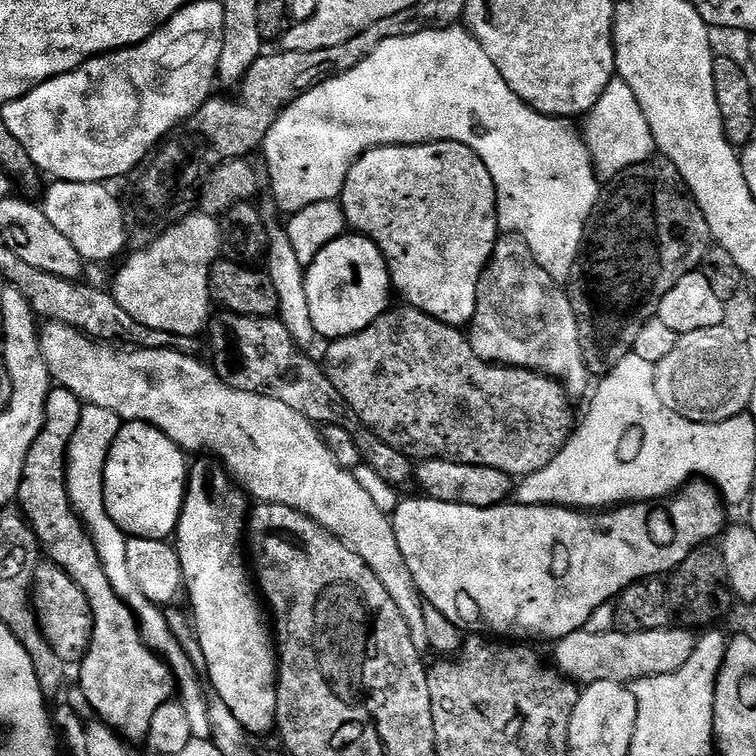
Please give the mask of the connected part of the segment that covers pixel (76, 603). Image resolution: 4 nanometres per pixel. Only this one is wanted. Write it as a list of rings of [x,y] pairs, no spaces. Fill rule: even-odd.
[[[51,562],[41,563],[34,577],[34,607],[40,620],[40,628],[44,637],[54,646],[58,658],[62,658],[69,666],[79,665],[92,645],[94,634],[94,618],[92,607],[78,582],[66,574],[58,565]]]

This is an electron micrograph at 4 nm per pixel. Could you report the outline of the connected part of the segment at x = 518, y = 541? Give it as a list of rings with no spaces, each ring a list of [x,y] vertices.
[[[699,478],[685,484],[671,498],[665,498],[656,503],[621,504],[611,510],[577,510],[558,508],[550,504],[518,504],[515,502],[501,503],[494,505],[493,508],[479,508],[478,506],[447,504],[429,498],[421,499],[401,499],[396,511],[391,513],[394,534],[398,538],[399,548],[402,549],[402,558],[406,558],[406,566],[410,566],[410,574],[414,578],[421,596],[427,603],[434,605],[439,612],[446,614],[446,618],[450,618],[450,622],[454,622],[454,626],[458,626],[465,633],[491,634],[493,637],[507,638],[512,642],[536,642],[532,640],[555,642],[581,631],[599,608],[611,605],[616,596],[624,593],[632,583],[662,577],[678,562],[686,560],[687,555],[696,548],[715,541],[726,527],[726,521],[724,521],[726,501],[721,496],[720,489],[715,484]]]

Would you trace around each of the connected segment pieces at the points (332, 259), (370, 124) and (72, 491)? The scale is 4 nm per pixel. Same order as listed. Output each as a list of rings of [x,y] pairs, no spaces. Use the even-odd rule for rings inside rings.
[[[345,234],[330,242],[330,246],[326,246],[326,250],[322,250],[322,254],[318,254],[318,258],[314,258],[314,262],[307,265],[304,282],[314,330],[317,337],[325,336],[325,341],[328,342],[341,340],[344,336],[366,330],[366,326],[370,326],[383,312],[388,311],[390,307],[388,299],[393,299],[394,296],[392,279],[384,256],[373,240],[359,234]]]
[[[432,26],[425,31],[415,32],[413,36],[386,38],[386,42],[382,42],[378,46],[378,50],[374,50],[374,54],[370,54],[370,58],[362,58],[362,62],[358,62],[358,66],[354,66],[354,70],[346,70],[346,74],[338,74],[334,78],[315,84],[309,92],[304,92],[292,105],[284,109],[284,113],[276,119],[274,126],[270,126],[262,145],[262,153],[264,152],[264,160],[268,163],[266,180],[267,183],[268,180],[272,183],[273,197],[271,196],[271,199],[281,213],[291,214],[298,210],[306,210],[306,206],[314,206],[314,202],[339,200],[342,186],[346,182],[346,174],[350,174],[350,166],[354,166],[357,158],[366,154],[371,148],[381,148],[387,144],[433,144],[443,140],[462,142],[462,146],[470,146],[470,150],[474,150],[478,154],[478,158],[482,158],[486,170],[490,170],[490,178],[494,178],[496,213],[500,219],[501,229],[505,233],[523,238],[526,246],[530,246],[534,258],[542,266],[542,270],[546,270],[546,274],[550,274],[550,278],[564,282],[571,276],[572,268],[580,256],[580,245],[584,242],[584,230],[588,226],[589,218],[596,211],[602,191],[602,184],[599,184],[601,181],[592,164],[592,155],[584,145],[583,135],[577,129],[575,132],[568,124],[571,123],[567,119],[558,116],[543,116],[540,112],[535,112],[523,96],[514,94],[514,90],[510,90],[506,78],[502,78],[502,74],[498,74],[498,66],[494,66],[494,62],[490,62],[490,54],[486,54],[486,50],[482,50],[482,46],[472,37],[472,33],[468,31],[467,27]]]
[[[87,405],[82,410],[82,418],[78,422],[78,430],[74,430],[74,438],[68,444],[68,499],[76,509],[76,515],[83,520],[92,540],[96,543],[98,556],[102,558],[102,566],[106,576],[114,586],[114,590],[128,604],[136,621],[140,625],[140,632],[145,644],[152,649],[168,665],[178,689],[178,702],[186,710],[186,718],[190,718],[190,730],[194,740],[211,740],[211,726],[206,684],[201,673],[190,662],[184,652],[184,647],[176,641],[176,636],[170,630],[165,609],[159,604],[150,602],[146,594],[142,594],[138,582],[130,575],[130,565],[126,555],[129,537],[110,518],[106,510],[104,497],[104,467],[110,454],[110,446],[118,434],[121,418],[110,410],[102,410],[102,406]]]

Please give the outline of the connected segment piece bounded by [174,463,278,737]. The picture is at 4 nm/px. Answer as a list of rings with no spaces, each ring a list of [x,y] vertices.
[[[204,464],[191,465],[188,474],[188,490],[184,493],[184,505],[182,506],[182,514],[180,521],[174,533],[174,547],[176,553],[180,556],[182,562],[182,570],[184,571],[184,588],[186,596],[188,592],[188,600],[192,603],[191,615],[194,617],[194,631],[196,639],[200,641],[200,649],[204,655],[204,668],[206,669],[206,680],[210,685],[211,691],[221,696],[222,701],[234,712],[235,718],[242,724],[245,731],[253,737],[264,736],[268,731],[276,728],[276,686],[278,683],[278,648],[274,643],[274,632],[270,627],[269,621],[266,619],[265,609],[262,607],[261,597],[258,595],[257,589],[254,587],[253,581],[250,579],[250,568],[244,565],[244,556],[246,560],[246,548],[240,545],[240,539],[243,541],[246,536],[246,521],[250,516],[250,500],[244,489],[232,479],[227,468],[223,466],[215,466],[216,468],[207,468]]]

